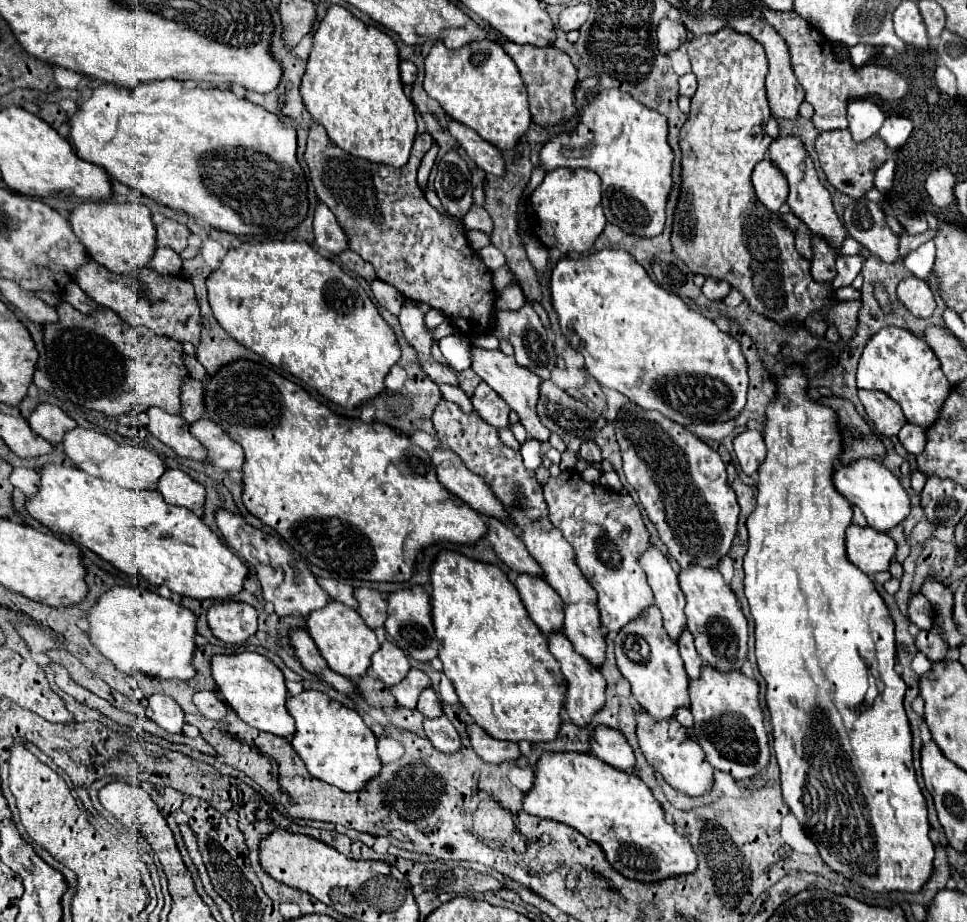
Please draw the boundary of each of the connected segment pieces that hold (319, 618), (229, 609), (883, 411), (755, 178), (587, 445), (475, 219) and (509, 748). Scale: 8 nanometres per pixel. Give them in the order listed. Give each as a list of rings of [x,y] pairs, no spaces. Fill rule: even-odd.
[[[329,601],[323,609],[311,611],[307,617],[307,631],[311,639],[317,643],[317,649],[321,651],[321,657],[327,659],[329,669],[337,671],[339,675],[345,675],[349,679],[363,677],[367,667],[371,665],[371,655],[379,649],[379,641],[369,629],[359,613],[339,601]]]
[[[219,601],[207,609],[211,633],[229,645],[245,643],[257,631],[257,611],[245,601]]]
[[[859,389],[859,399],[867,411],[867,417],[875,423],[877,433],[885,437],[895,437],[899,429],[907,423],[901,407],[897,407],[897,403],[883,395],[883,391]]]
[[[763,159],[761,163],[755,165],[751,181],[753,181],[753,187],[755,187],[757,199],[771,213],[779,213],[779,207],[785,203],[787,191],[789,191],[783,173],[769,159]]]
[[[585,441],[585,443],[581,443],[579,455],[581,455],[583,459],[587,459],[587,461],[595,461],[595,463],[601,461],[601,451],[599,451],[599,447],[595,445],[595,441]]]
[[[473,205],[473,207],[465,213],[463,223],[465,223],[467,229],[477,229],[477,231],[483,231],[485,235],[491,233],[491,217],[489,217],[489,213],[487,213],[483,207]]]
[[[473,723],[473,725],[467,725],[467,735],[469,735],[469,741],[471,741],[475,753],[477,753],[485,763],[495,763],[495,765],[499,765],[499,763],[503,763],[503,761],[513,761],[513,759],[517,759],[517,757],[521,755],[517,743],[493,739],[493,737],[487,735],[481,727],[477,727],[475,723]]]

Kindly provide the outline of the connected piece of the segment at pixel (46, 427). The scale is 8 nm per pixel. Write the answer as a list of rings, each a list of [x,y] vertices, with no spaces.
[[[39,403],[27,421],[31,429],[51,445],[59,445],[63,441],[63,435],[77,427],[77,423],[53,403]]]

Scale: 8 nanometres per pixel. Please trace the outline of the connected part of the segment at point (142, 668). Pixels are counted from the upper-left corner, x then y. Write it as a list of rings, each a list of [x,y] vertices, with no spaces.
[[[113,587],[97,599],[85,619],[93,647],[125,675],[145,673],[159,679],[191,679],[195,675],[191,665],[195,615],[183,605],[141,587]]]

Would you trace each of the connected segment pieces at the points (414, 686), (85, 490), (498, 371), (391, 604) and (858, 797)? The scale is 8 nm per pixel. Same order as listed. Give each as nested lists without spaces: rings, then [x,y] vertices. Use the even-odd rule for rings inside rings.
[[[411,669],[409,675],[407,675],[397,687],[389,687],[389,691],[391,691],[391,695],[397,699],[397,703],[399,703],[401,707],[413,709],[413,707],[417,705],[419,693],[421,693],[425,687],[429,687],[429,685],[431,685],[431,679],[429,679],[423,671]]]
[[[43,465],[43,467],[39,469],[39,477],[41,477],[41,479],[39,479],[39,489],[37,489],[37,493],[31,495],[31,497],[27,497],[27,501],[25,501],[27,513],[29,513],[33,519],[37,519],[39,523],[43,523],[47,529],[51,529],[55,535],[67,537],[67,539],[71,539],[73,543],[91,549],[91,551],[97,553],[101,559],[109,561],[115,569],[119,569],[119,571],[123,571],[123,573],[127,573],[127,575],[143,575],[143,577],[145,577],[149,583],[153,583],[153,585],[165,585],[165,587],[169,587],[173,593],[179,593],[179,595],[183,595],[183,597],[193,597],[193,599],[225,599],[225,597],[231,597],[231,595],[235,595],[235,593],[239,593],[239,591],[243,589],[243,579],[247,577],[247,571],[249,571],[247,565],[245,565],[227,545],[223,545],[223,541],[201,521],[201,517],[193,515],[193,513],[191,513],[189,509],[185,509],[185,507],[173,507],[173,505],[165,503],[163,497],[161,497],[157,491],[135,491],[135,489],[125,489],[125,487],[119,487],[119,485],[109,483],[109,481],[105,481],[105,479],[93,477],[93,475],[89,475],[89,473],[81,471],[81,469],[63,467],[63,465]]]
[[[471,347],[471,369],[493,389],[497,391],[507,405],[519,415],[521,423],[527,429],[529,437],[535,437],[543,443],[547,443],[549,439],[549,429],[539,421],[537,413],[535,413],[535,405],[537,405],[537,397],[539,397],[539,383],[541,379],[537,375],[533,375],[533,371],[529,371],[529,367],[521,367],[515,357],[507,357],[503,355],[499,349],[495,351],[487,351],[487,349],[479,349],[479,347]]]
[[[421,585],[389,593],[389,597],[387,597],[385,631],[393,639],[393,643],[397,647],[401,647],[413,659],[417,659],[417,661],[431,661],[433,657],[437,657],[437,639],[433,637],[429,595],[427,595],[427,591]]]
[[[789,367],[787,371],[785,371],[785,377],[783,379],[777,379],[777,399],[767,407],[767,427],[765,427],[765,445],[767,445],[767,457],[765,457],[765,461],[761,463],[761,467],[759,467],[759,481],[757,481],[757,507],[755,507],[755,511],[747,517],[747,529],[749,529],[749,549],[747,549],[747,555],[745,555],[745,573],[747,573],[747,579],[745,579],[745,593],[747,593],[747,601],[749,601],[749,607],[751,607],[751,615],[753,615],[753,619],[755,619],[755,655],[757,655],[757,665],[759,665],[759,671],[761,671],[761,675],[763,675],[763,679],[765,679],[765,683],[767,683],[767,691],[765,691],[765,701],[767,701],[767,709],[769,709],[769,713],[771,713],[771,725],[773,725],[773,749],[775,749],[775,755],[777,755],[777,763],[779,763],[779,769],[781,769],[781,787],[783,787],[783,799],[785,799],[785,803],[789,805],[789,809],[793,811],[793,815],[797,817],[797,821],[801,823],[801,827],[803,827],[803,831],[805,831],[805,835],[813,841],[813,843],[817,843],[817,851],[819,851],[819,855],[821,855],[821,859],[829,865],[829,869],[831,871],[835,871],[835,873],[839,873],[839,875],[843,875],[845,879],[849,879],[849,881],[853,881],[853,883],[857,883],[857,885],[861,885],[861,887],[865,887],[865,889],[869,889],[869,891],[877,891],[877,893],[883,893],[883,891],[905,891],[905,893],[917,893],[917,891],[921,891],[923,889],[923,885],[931,879],[931,875],[933,875],[933,859],[935,859],[935,847],[933,847],[933,843],[931,843],[931,839],[929,839],[929,819],[927,819],[927,801],[925,801],[925,797],[923,797],[923,793],[921,793],[921,789],[919,789],[919,785],[917,785],[917,777],[915,777],[915,769],[913,769],[913,757],[911,757],[911,729],[909,729],[909,721],[907,721],[907,715],[905,715],[905,709],[903,709],[903,697],[905,697],[905,683],[903,683],[903,679],[901,679],[901,675],[895,671],[895,635],[893,635],[893,619],[891,619],[891,615],[889,615],[889,611],[887,611],[887,607],[885,607],[885,603],[883,603],[883,599],[881,599],[881,595],[877,593],[877,589],[875,589],[875,585],[873,585],[873,581],[863,573],[863,571],[859,571],[857,567],[853,567],[849,561],[847,561],[847,553],[845,553],[845,531],[847,531],[847,527],[851,525],[851,505],[849,505],[849,501],[841,495],[841,493],[837,493],[835,491],[835,487],[833,487],[833,481],[831,481],[831,473],[833,473],[833,463],[835,463],[835,459],[837,459],[837,453],[841,453],[841,435],[839,435],[839,431],[837,431],[837,417],[835,417],[835,413],[829,409],[829,407],[823,407],[823,405],[819,405],[819,403],[813,403],[809,397],[807,397],[807,393],[805,393],[805,389],[807,389],[807,377],[803,375],[803,371],[799,369],[799,367]],[[859,682],[868,682],[868,688],[867,689],[873,689],[875,687],[876,689],[879,689],[881,693],[879,693],[879,697],[875,699],[875,703],[872,703],[867,709],[867,711],[859,711],[857,713],[857,708],[859,705],[861,705],[861,701],[858,701],[861,699],[861,697],[857,698],[857,694],[860,692],[858,690],[858,687],[867,687],[867,686],[858,686]]]

